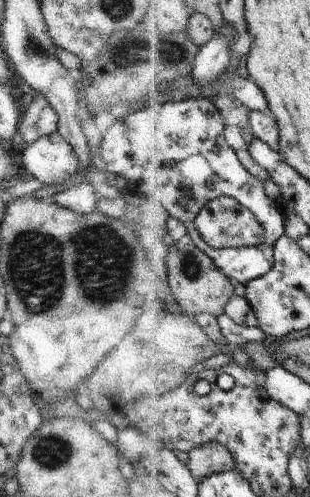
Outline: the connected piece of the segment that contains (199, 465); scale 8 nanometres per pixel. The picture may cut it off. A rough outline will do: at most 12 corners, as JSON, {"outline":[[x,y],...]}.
{"outline":[[227,445],[190,451],[188,466],[198,480],[229,473],[238,463]]}

